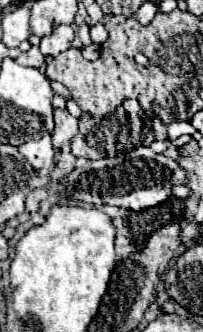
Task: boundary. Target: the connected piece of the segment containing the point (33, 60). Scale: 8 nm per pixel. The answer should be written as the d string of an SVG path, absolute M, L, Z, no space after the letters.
M32 47L30 51L20 53L20 57L16 59L16 63L24 65L24 67L36 67L36 69L40 69L44 65L44 55L40 53L38 47Z

